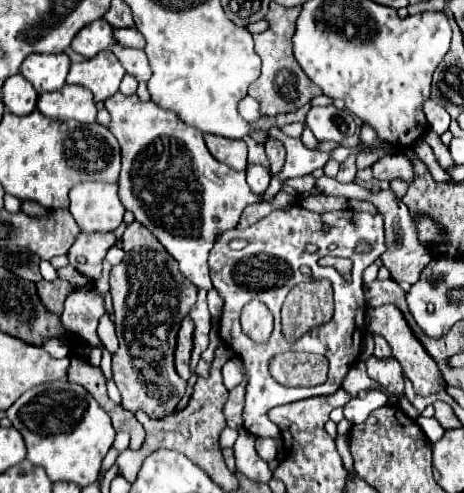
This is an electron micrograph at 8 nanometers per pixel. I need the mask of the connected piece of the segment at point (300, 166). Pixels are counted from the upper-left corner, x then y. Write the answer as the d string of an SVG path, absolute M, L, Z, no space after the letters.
M273 128L271 136L279 138L283 142L285 150L287 150L287 158L285 158L283 170L271 178L271 184L279 184L279 186L283 186L285 180L289 180L289 178L305 176L305 174L311 174L317 168L323 168L329 158L335 158L337 162L343 162L347 158L347 152L357 152L359 154L363 150L363 144L357 144L353 148L339 146L335 152L325 154L325 152L319 152L319 150L305 148L305 144L301 140L285 136L279 128Z

